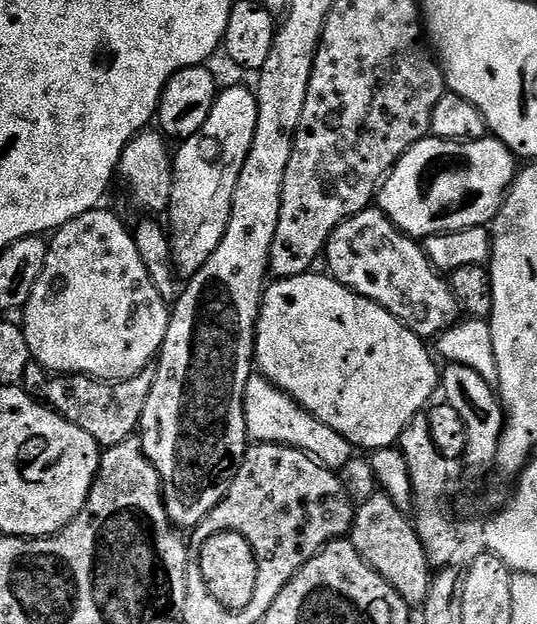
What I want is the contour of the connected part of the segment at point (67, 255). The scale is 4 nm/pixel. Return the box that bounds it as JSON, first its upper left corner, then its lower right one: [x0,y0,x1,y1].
[20,209,172,382]

